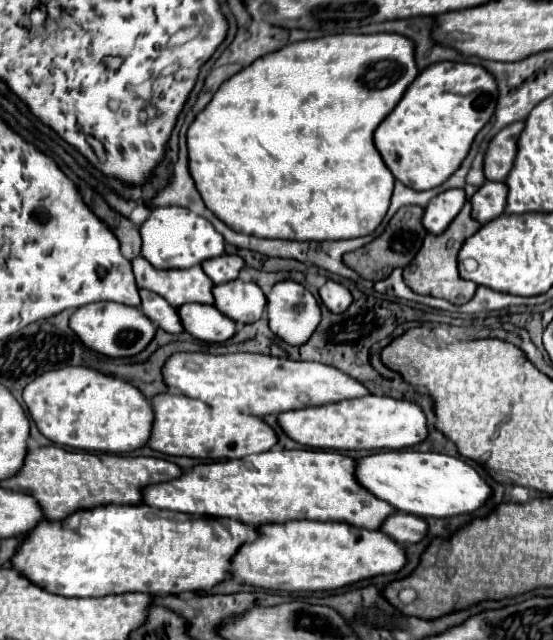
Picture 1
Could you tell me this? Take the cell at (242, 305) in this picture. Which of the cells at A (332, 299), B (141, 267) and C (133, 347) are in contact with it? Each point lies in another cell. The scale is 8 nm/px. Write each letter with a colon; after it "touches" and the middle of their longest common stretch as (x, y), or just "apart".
A: apart
B: touches (213, 294)
C: apart

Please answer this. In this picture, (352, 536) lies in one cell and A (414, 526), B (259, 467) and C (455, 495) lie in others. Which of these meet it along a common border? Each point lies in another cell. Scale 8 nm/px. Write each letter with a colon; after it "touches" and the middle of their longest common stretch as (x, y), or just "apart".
A: touches (392, 538)
B: touches (321, 521)
C: apart

